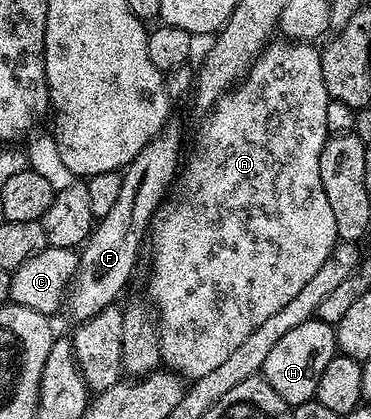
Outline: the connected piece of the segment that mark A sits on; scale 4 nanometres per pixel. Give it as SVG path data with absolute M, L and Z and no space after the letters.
M310 42L274 43L266 44L255 56L254 63L250 65L245 76L205 113L203 120L206 121L198 132L198 145L195 146L190 161L187 164L185 161L180 172L182 188L186 193L175 204L167 203L152 221L154 265L150 268L149 303L156 309L156 316L160 321L162 364L190 382L204 378L204 374L216 370L216 366L221 366L236 351L236 346L240 346L240 342L244 342L244 338L248 338L248 334L256 330L256 326L263 324L283 306L288 306L288 302L292 302L292 298L296 298L296 294L300 294L300 290L315 276L316 270L324 266L324 262L330 257L330 251L339 243L332 205L328 202L328 194L324 194L324 186L320 182L320 150L324 150L324 142L328 138L327 111L331 102L324 86L322 58L319 49Z

